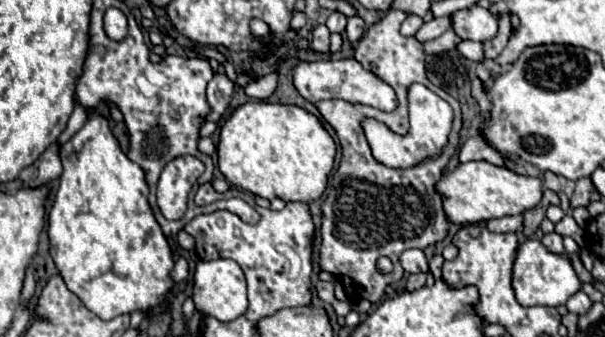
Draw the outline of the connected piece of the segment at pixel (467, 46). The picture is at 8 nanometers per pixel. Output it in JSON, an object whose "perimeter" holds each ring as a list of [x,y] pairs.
{"perimeter":[[[464,40],[457,46],[457,50],[464,57],[475,62],[479,62],[484,58],[483,44],[481,42]]]}

